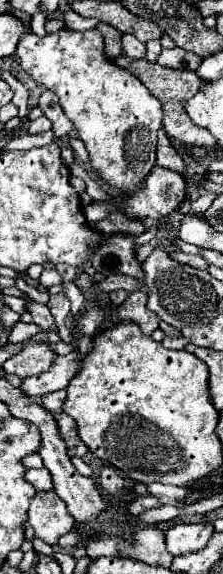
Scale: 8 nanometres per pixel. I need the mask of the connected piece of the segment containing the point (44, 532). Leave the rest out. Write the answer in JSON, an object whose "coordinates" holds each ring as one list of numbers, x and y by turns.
{"coordinates":[[38,492,30,502,28,524,34,528,34,538,56,546,58,538,74,528,74,518,58,494]]}

